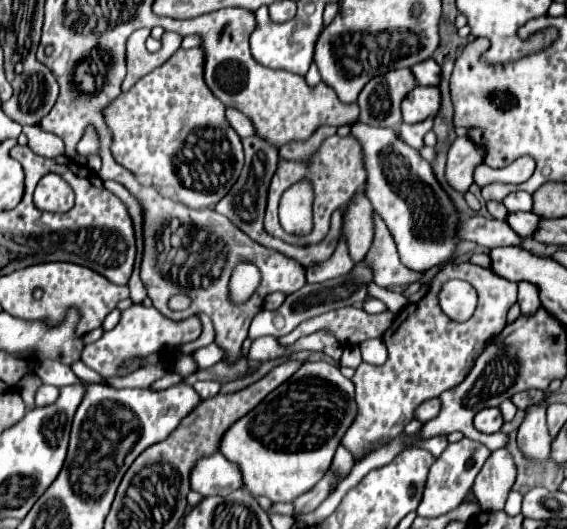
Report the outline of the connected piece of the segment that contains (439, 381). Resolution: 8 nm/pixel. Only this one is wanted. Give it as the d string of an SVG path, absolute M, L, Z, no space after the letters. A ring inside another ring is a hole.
M445 263L439 273L433 277L431 281L431 289L427 291L427 295L419 301L419 303L409 303L405 305L393 325L389 327L389 331L385 331L383 335L383 343L387 345L387 351L389 351L389 357L383 365L369 365L369 363L361 363L355 371L355 375L351 377L353 385L355 385L355 403L357 403L357 415L349 427L349 431L343 435L343 443L345 447L351 451L351 453L357 453L357 451L369 451L371 443L377 443L377 439L381 439L381 435L389 435L389 437L397 437L405 423L409 423L413 419L413 411L417 405L421 405L423 401L427 399L433 399L433 397L439 397L443 391L459 385L467 375L469 371L473 369L475 365L475 359L485 351L485 347L493 341L493 337L497 337L503 327L505 327L505 317L507 317L507 311L511 309L511 305L517 301L517 283L509 283L507 279L501 279L497 275L491 275L489 269L485 267L477 267L477 265L471 265L471 263ZM449 279L463 279L467 283L473 283L475 291L477 291L477 297L479 297L479 303L477 303L477 309L473 313L473 317L465 323L459 323L459 321L453 321L449 319L441 307L439 307L439 301L437 301L437 293L441 289L441 285Z

